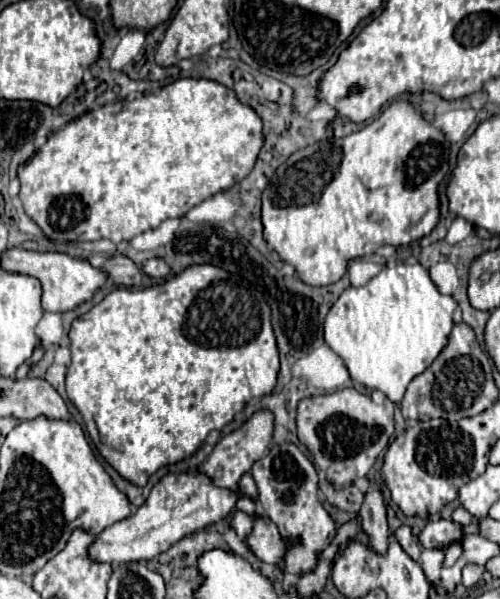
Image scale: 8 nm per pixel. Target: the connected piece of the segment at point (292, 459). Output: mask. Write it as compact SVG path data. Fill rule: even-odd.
M281 443L269 447L269 453L253 465L251 475L259 487L259 501L265 513L277 523L283 539L289 543L289 551L283 559L283 571L297 575L313 571L319 553L335 537L335 523L317 497L319 471L295 443ZM285 495L291 495L291 499L283 501Z

